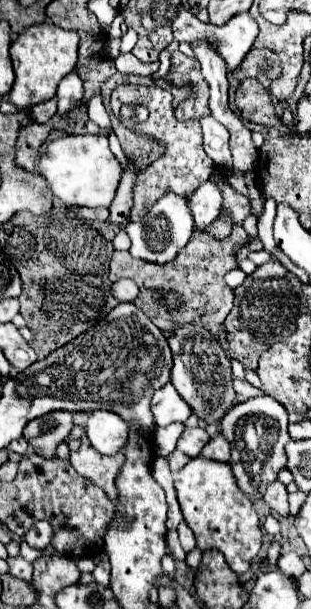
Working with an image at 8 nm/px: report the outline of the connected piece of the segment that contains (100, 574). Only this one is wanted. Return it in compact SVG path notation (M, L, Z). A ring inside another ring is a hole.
M103 553L103 561L95 567L93 577L95 577L95 583L97 583L97 585L109 587L109 561L107 561L107 555L105 555L105 553Z

